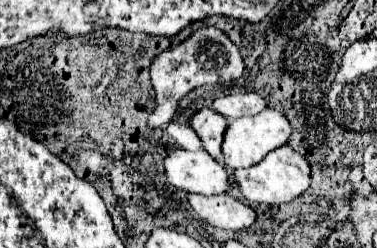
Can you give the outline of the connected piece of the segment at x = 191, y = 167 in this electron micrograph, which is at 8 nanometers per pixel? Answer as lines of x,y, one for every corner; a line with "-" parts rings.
168,150
164,158
168,184
196,194
222,194
226,192
228,174
222,164
218,164
206,150

